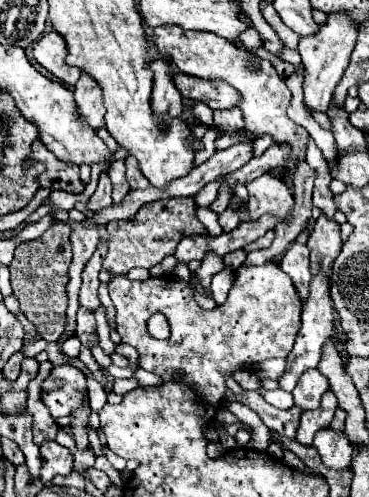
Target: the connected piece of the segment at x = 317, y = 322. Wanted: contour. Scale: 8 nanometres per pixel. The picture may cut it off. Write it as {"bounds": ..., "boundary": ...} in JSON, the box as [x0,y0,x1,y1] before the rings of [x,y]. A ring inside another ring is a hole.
{"bounds":[278,274,334,392],"boundary":[[[316,274],[312,276],[312,282],[310,282],[310,296],[306,298],[304,306],[302,306],[302,328],[296,336],[296,342],[294,342],[294,348],[292,352],[288,354],[286,358],[286,372],[284,376],[278,380],[280,382],[280,388],[282,390],[288,390],[292,392],[298,378],[302,376],[304,370],[308,368],[316,368],[318,366],[318,360],[320,360],[320,348],[322,344],[332,336],[332,320],[334,320],[334,304],[332,304],[332,298],[330,298],[330,286],[328,286],[328,276],[322,274]]]}

